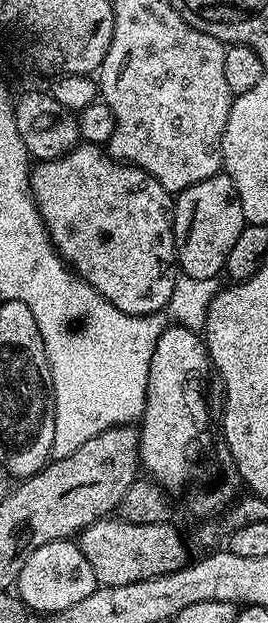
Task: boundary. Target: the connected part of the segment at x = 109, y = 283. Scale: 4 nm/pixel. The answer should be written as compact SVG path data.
M79 142L67 155L61 155L55 159L43 159L33 164L30 173L30 192L34 194L34 203L38 207L40 217L48 229L54 248L58 250L63 261L69 266L75 275L79 275L92 289L96 289L116 309L120 309L129 315L154 315L163 310L174 296L174 282L178 279L180 268L178 265L178 252L174 249L174 209L172 206L171 192L160 185L158 179L153 179L144 169L134 166L133 163L123 163L120 159L113 159L101 146L93 143Z

